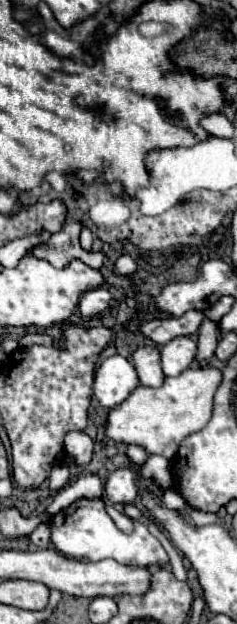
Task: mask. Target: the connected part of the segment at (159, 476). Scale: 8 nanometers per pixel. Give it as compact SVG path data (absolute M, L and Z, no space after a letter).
M151 455L141 468L143 477L152 477L166 490L173 486L171 462L161 455Z

